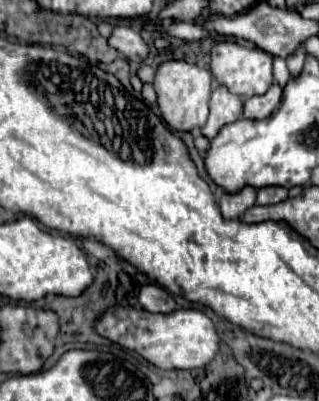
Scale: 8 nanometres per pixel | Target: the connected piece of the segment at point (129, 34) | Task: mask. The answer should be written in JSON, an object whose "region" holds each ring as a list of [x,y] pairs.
{"region":[[[114,27],[108,37],[108,45],[116,47],[116,51],[130,61],[144,61],[148,57],[148,45],[142,41],[138,29],[132,27]]]}

